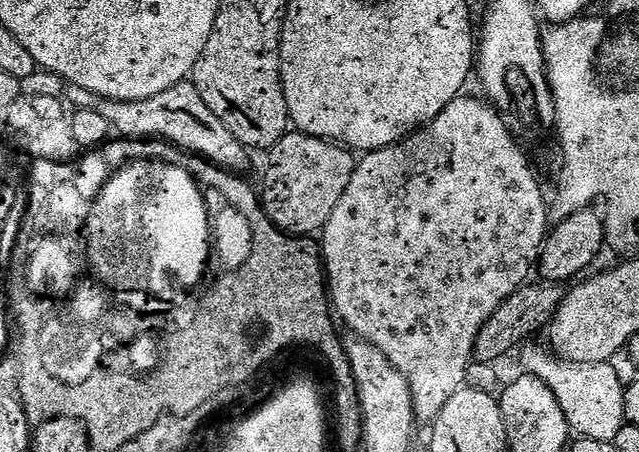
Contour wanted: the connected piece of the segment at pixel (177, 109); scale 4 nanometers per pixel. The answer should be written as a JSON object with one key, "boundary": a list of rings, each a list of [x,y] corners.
{"boundary":[[[37,69],[26,78],[19,80],[19,94],[30,99],[50,99],[66,101],[72,109],[90,109],[105,117],[111,130],[125,139],[161,139],[172,146],[229,171],[241,170],[242,155],[245,146],[239,144],[230,132],[222,125],[200,99],[193,82],[185,81],[170,87],[167,91],[146,100],[112,101],[97,97],[94,92],[84,91],[79,85],[71,85],[62,77]]]}

